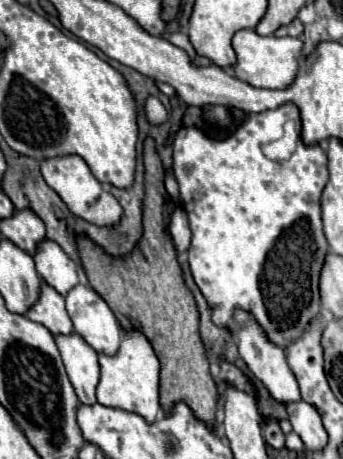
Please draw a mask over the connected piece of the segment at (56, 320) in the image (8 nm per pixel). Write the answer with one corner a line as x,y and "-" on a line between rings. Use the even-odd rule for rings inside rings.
41,282
37,302
27,310
27,318
47,326
51,334
69,334
73,330
71,318
65,310
65,298
49,284

